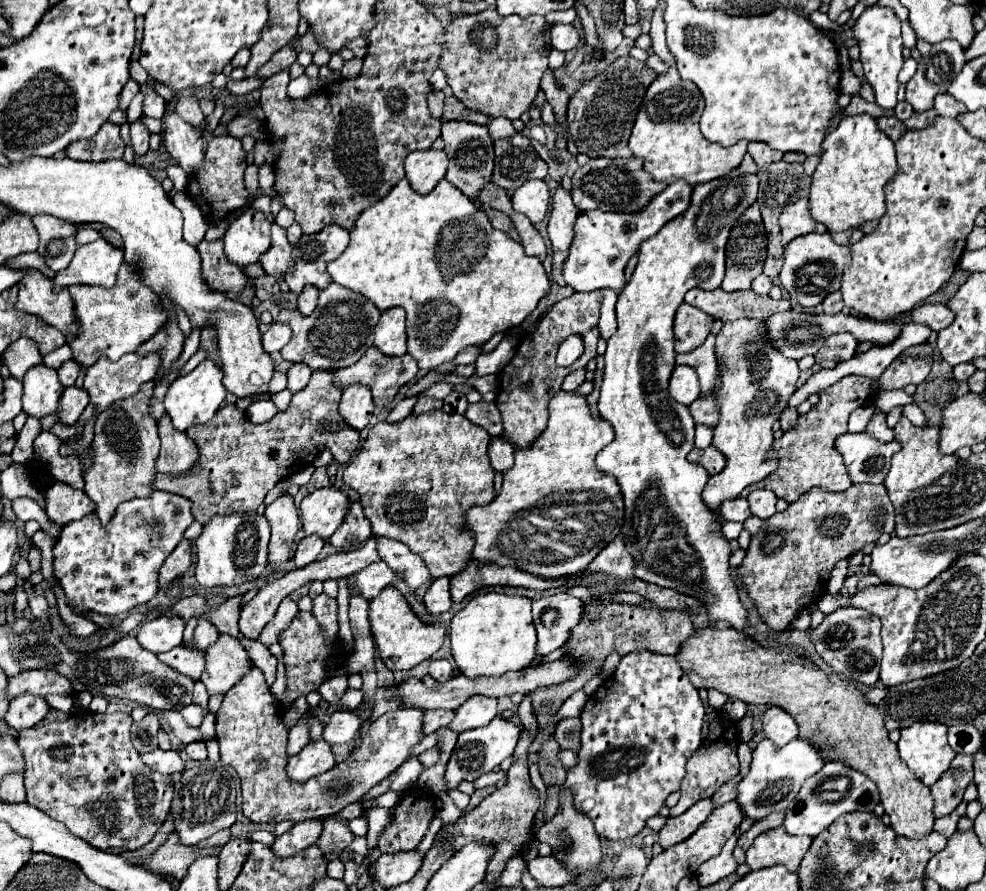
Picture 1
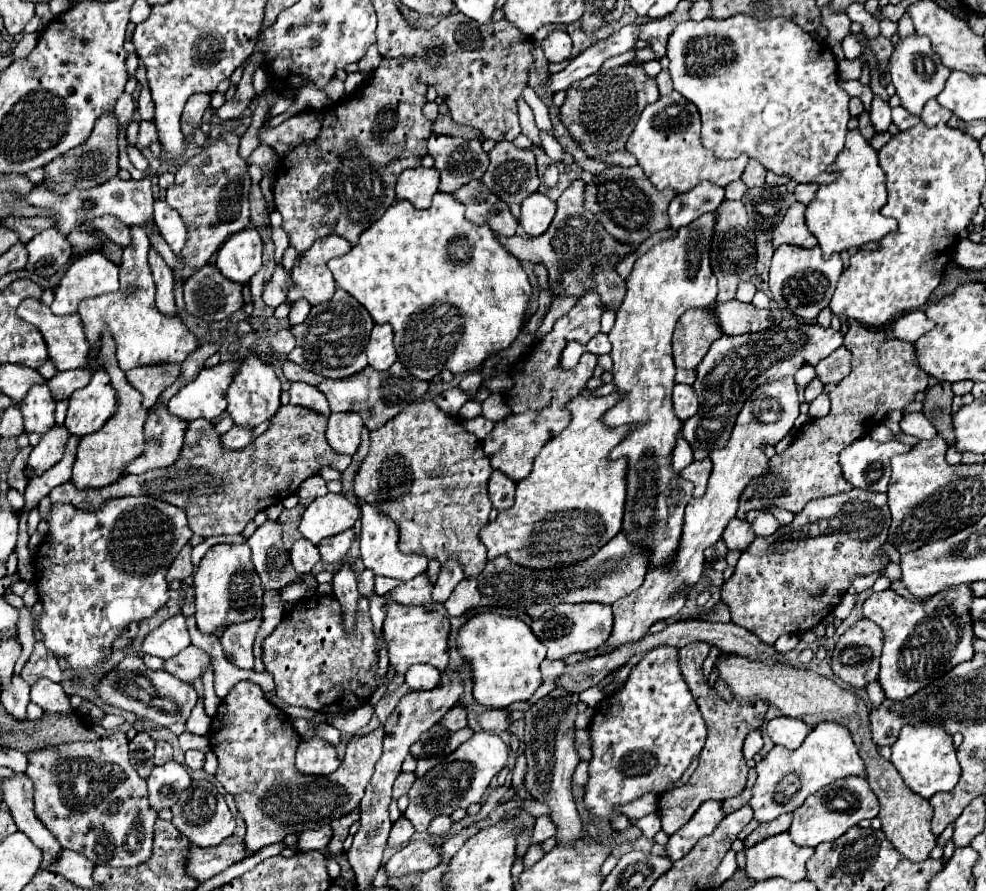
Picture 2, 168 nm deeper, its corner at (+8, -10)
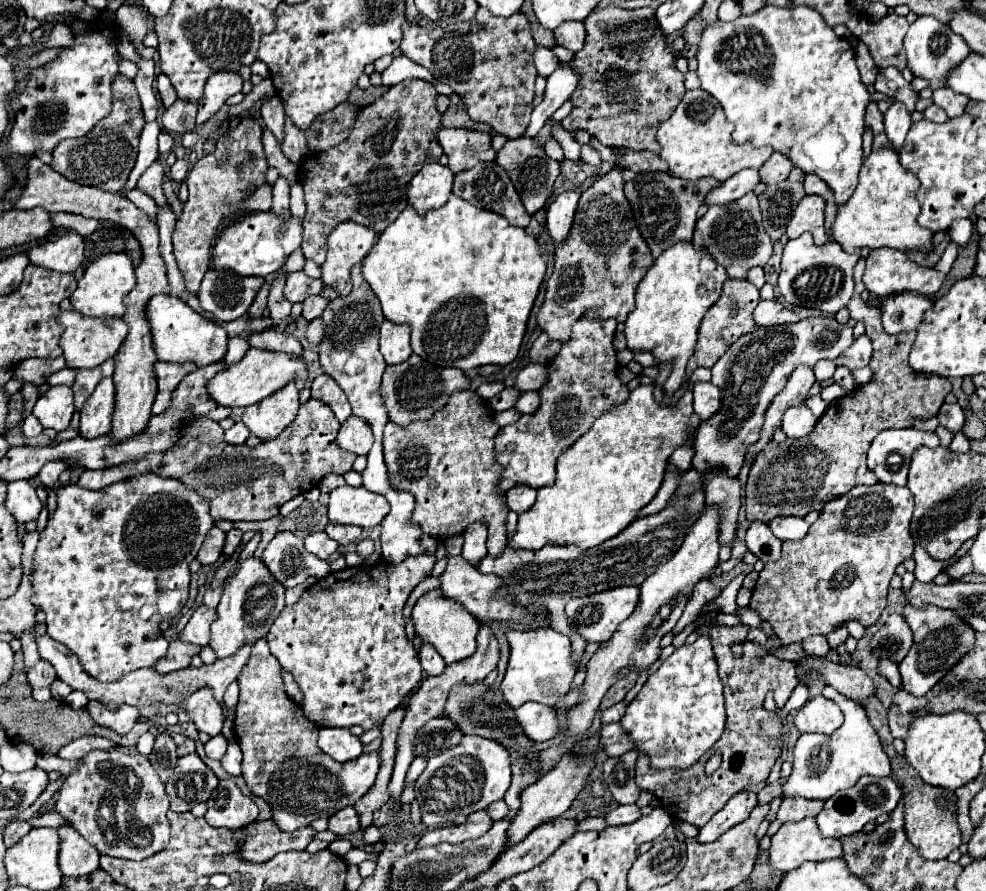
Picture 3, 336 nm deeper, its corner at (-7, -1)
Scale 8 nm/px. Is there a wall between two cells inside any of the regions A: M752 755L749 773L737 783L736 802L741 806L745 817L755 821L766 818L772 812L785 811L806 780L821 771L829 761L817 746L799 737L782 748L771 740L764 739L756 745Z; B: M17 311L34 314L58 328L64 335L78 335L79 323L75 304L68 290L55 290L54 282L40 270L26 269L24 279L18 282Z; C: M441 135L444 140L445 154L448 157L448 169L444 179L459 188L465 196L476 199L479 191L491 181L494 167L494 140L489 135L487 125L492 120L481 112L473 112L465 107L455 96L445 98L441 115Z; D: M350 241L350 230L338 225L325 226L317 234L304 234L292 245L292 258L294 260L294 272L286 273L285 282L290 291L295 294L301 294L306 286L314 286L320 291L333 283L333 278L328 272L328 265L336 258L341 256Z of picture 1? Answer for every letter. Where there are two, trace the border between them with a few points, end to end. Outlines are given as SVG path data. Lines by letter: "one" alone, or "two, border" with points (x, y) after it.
A: one
B: one
C: two, border (442, 122), (462, 119), (486, 125)
D: one

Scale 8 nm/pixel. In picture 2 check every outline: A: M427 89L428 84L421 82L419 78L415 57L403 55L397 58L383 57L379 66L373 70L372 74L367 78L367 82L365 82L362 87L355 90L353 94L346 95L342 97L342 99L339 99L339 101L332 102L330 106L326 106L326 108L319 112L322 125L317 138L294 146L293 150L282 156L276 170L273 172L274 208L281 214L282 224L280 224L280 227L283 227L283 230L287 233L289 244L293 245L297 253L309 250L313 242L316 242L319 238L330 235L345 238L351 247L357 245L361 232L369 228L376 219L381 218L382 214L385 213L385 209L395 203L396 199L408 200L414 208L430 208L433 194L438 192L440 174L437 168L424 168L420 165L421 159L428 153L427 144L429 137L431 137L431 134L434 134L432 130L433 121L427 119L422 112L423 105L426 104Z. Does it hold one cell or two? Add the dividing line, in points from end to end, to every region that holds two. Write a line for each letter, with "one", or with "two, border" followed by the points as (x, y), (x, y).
A: two, border (420, 165), (405, 168), (397, 176), (394, 186), (396, 198)

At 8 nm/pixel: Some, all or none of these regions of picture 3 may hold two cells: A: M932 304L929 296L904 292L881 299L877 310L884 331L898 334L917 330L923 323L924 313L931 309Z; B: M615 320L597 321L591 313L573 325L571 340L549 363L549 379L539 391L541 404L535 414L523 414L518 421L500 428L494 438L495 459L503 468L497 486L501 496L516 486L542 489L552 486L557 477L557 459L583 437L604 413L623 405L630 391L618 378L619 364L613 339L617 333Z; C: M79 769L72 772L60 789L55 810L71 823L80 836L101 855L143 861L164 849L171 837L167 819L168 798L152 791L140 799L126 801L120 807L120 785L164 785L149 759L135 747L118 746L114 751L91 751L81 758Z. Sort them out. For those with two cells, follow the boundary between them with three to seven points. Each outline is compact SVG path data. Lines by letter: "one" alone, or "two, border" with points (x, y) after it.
A: one
B: one
C: one

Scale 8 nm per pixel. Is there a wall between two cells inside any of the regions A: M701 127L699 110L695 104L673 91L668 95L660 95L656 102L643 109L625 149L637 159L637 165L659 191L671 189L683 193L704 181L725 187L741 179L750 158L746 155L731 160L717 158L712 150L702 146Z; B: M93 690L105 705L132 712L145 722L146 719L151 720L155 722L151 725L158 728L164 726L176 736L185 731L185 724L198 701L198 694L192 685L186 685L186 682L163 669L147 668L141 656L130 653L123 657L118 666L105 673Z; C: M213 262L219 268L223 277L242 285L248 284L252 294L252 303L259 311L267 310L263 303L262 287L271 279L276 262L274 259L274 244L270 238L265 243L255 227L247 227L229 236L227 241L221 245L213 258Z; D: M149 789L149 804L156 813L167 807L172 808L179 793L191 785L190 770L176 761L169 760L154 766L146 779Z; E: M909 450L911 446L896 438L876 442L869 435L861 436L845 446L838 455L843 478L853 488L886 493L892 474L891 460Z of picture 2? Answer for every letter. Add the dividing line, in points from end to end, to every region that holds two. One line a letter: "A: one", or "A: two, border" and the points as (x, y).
A: one
B: one
C: two, border (264, 243), (261, 253), (261, 265), (248, 283)
D: one
E: one

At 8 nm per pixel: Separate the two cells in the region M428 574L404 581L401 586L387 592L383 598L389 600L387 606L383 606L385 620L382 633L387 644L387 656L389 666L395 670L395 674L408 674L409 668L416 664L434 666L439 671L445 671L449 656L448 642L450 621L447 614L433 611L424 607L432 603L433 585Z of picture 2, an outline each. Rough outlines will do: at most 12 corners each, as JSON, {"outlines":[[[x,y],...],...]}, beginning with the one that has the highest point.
{"outlines":[[[428,574],[404,581],[383,598],[402,605],[432,603]],[[390,602],[382,633],[389,666],[445,671],[450,621]]]}

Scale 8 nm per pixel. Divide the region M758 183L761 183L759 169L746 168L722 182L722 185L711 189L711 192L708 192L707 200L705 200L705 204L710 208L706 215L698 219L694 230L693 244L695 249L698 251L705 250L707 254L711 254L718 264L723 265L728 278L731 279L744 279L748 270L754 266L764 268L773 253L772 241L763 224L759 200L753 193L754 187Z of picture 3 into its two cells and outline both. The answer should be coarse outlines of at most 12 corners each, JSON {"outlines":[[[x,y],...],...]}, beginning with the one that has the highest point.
{"outlines":[[[742,169],[708,192],[705,204],[728,205],[754,192],[759,169]],[[757,196],[711,205],[693,244],[731,279],[773,253]]]}

